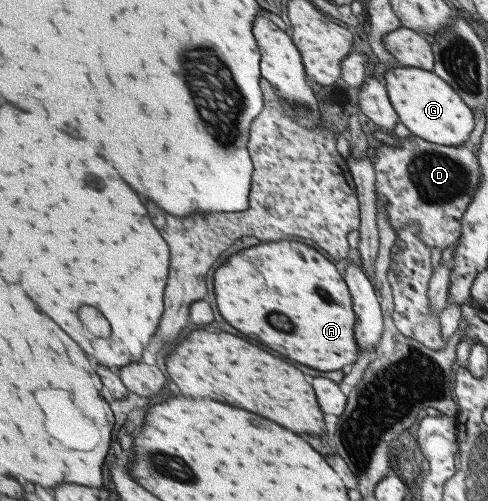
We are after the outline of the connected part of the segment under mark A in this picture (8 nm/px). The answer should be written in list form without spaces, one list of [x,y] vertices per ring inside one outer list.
[[[270,242],[260,244],[240,254],[232,256],[226,266],[216,272],[216,298],[222,316],[240,332],[248,334],[252,340],[258,340],[296,362],[302,362],[310,368],[334,372],[342,370],[348,364],[354,364],[361,356],[360,348],[354,338],[356,314],[352,308],[351,290],[344,276],[338,272],[336,264],[330,262],[318,250],[302,242]]]

